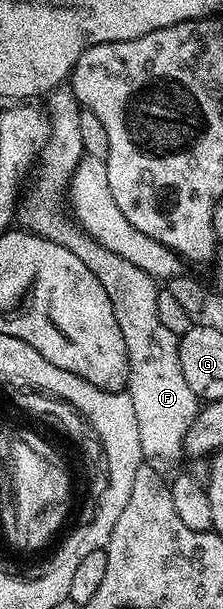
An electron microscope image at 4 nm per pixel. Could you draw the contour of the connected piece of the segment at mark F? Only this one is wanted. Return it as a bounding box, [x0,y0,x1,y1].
[19,87,198,471]

